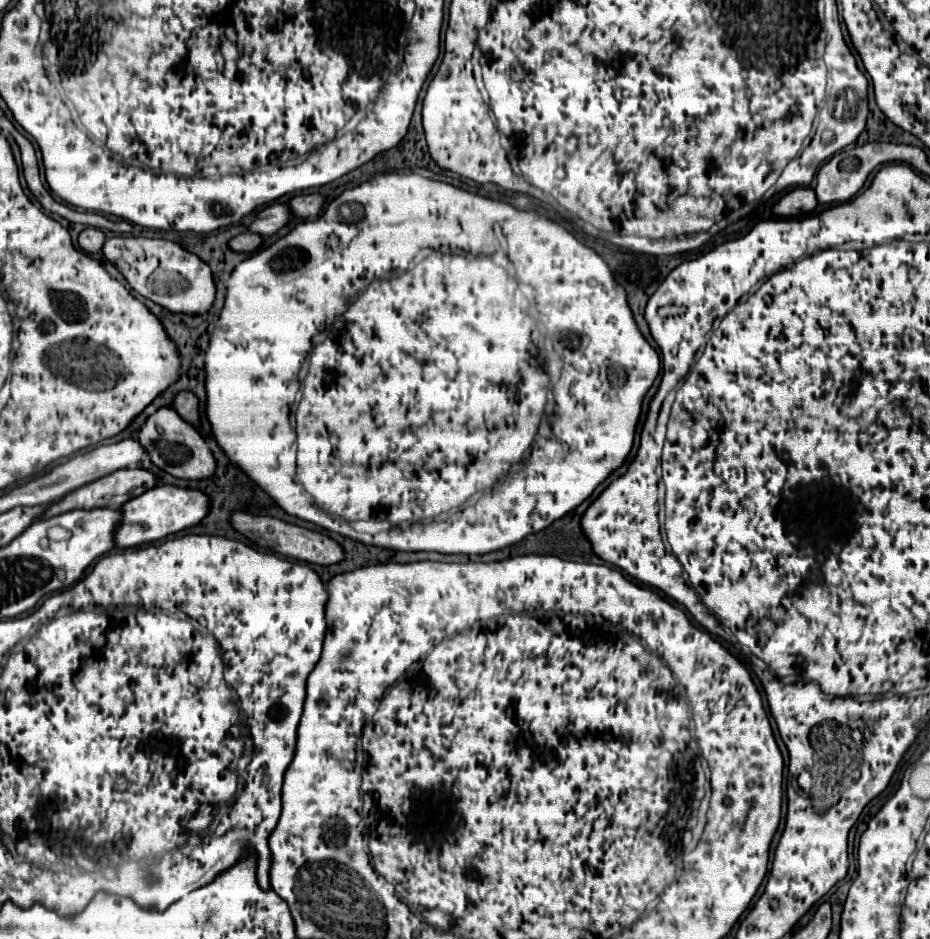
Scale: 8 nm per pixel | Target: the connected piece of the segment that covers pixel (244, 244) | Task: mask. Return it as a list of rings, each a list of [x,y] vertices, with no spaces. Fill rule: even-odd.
[[[248,232],[248,234],[240,234],[240,236],[232,238],[230,248],[236,250],[236,252],[254,252],[262,246],[262,242],[264,242],[264,238],[260,234]]]

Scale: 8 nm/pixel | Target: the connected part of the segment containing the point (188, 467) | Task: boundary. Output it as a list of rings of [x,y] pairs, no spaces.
[[[172,406],[160,408],[152,416],[148,416],[146,424],[142,426],[142,430],[138,434],[134,434],[134,438],[146,446],[148,458],[160,470],[164,470],[176,478],[202,480],[202,478],[210,478],[210,474],[214,474],[214,470],[216,470],[216,460],[214,460],[212,450],[208,448],[206,440],[200,436],[200,432],[192,424],[182,420]]]

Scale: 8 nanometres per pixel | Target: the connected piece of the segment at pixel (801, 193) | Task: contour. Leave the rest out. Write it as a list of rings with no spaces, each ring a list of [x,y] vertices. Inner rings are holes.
[[[794,188],[790,192],[786,192],[776,204],[774,204],[774,214],[776,216],[800,216],[806,212],[812,212],[818,206],[816,200],[816,192],[812,188]]]

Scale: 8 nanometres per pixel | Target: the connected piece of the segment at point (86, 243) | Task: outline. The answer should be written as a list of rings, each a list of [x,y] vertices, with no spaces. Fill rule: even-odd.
[[[84,228],[84,230],[80,232],[78,244],[80,244],[80,248],[82,248],[84,252],[96,254],[96,252],[102,250],[104,240],[106,240],[106,236],[104,236],[102,230],[98,230],[98,228]]]

